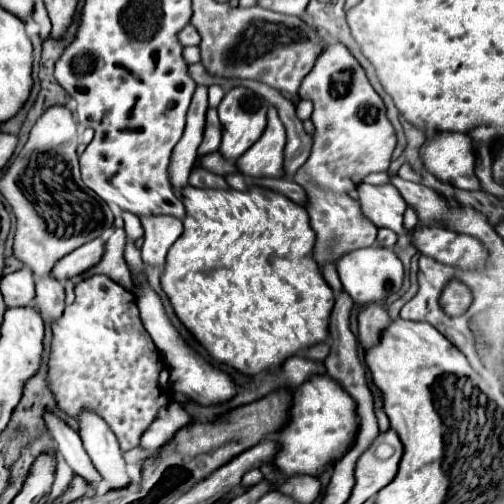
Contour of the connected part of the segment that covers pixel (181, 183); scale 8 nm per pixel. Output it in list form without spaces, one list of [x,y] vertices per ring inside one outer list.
[[[198,85],[194,91],[190,109],[188,109],[188,121],[186,121],[184,135],[182,135],[182,139],[176,145],[174,155],[172,155],[170,181],[172,181],[172,187],[174,187],[178,197],[180,197],[180,191],[188,185],[188,175],[196,163],[198,147],[202,143],[204,115],[206,115],[206,107],[208,107],[206,97],[208,97],[208,87]]]

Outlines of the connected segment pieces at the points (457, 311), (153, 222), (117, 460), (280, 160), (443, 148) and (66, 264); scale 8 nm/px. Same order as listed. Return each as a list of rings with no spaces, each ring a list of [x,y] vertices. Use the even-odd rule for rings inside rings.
[[[450,281],[440,297],[442,309],[452,317],[462,315],[470,307],[470,303],[472,303],[472,295],[470,295],[468,287],[458,281]]]
[[[170,215],[158,217],[142,217],[144,225],[144,245],[142,245],[142,261],[144,265],[164,269],[168,249],[182,235],[182,221]]]
[[[88,409],[80,411],[76,419],[84,449],[92,459],[94,467],[98,469],[98,473],[104,477],[104,487],[108,489],[126,487],[130,483],[130,477],[126,473],[120,443],[116,443],[116,435],[112,435],[112,429],[104,425],[94,411]]]
[[[276,107],[268,109],[268,127],[264,135],[240,157],[236,167],[242,175],[252,179],[286,177],[284,175],[284,145],[286,129],[278,117]]]
[[[462,133],[436,135],[422,147],[422,159],[426,169],[440,181],[468,191],[482,189],[474,173],[476,157],[468,135]]]
[[[94,239],[86,245],[82,245],[80,249],[68,253],[64,259],[60,259],[56,263],[56,267],[50,271],[50,275],[56,275],[56,279],[66,281],[74,275],[84,273],[86,269],[90,269],[92,265],[96,265],[100,261],[104,253],[104,241],[102,239]]]

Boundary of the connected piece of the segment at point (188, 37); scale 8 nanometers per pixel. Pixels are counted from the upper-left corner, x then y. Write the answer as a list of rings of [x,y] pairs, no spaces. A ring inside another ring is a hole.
[[[194,25],[184,27],[184,29],[180,31],[178,39],[180,39],[180,45],[182,45],[182,47],[186,47],[186,45],[198,45],[198,43],[200,43],[200,35],[198,35],[198,31],[194,29]]]

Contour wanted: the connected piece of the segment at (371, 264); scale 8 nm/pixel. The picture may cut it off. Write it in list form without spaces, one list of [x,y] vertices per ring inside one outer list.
[[[374,243],[372,247],[362,247],[344,255],[338,261],[338,275],[340,275],[344,291],[354,299],[354,303],[366,305],[372,301],[384,301],[390,293],[396,293],[402,287],[404,267],[398,255],[394,253],[394,249],[390,247],[386,249]]]

